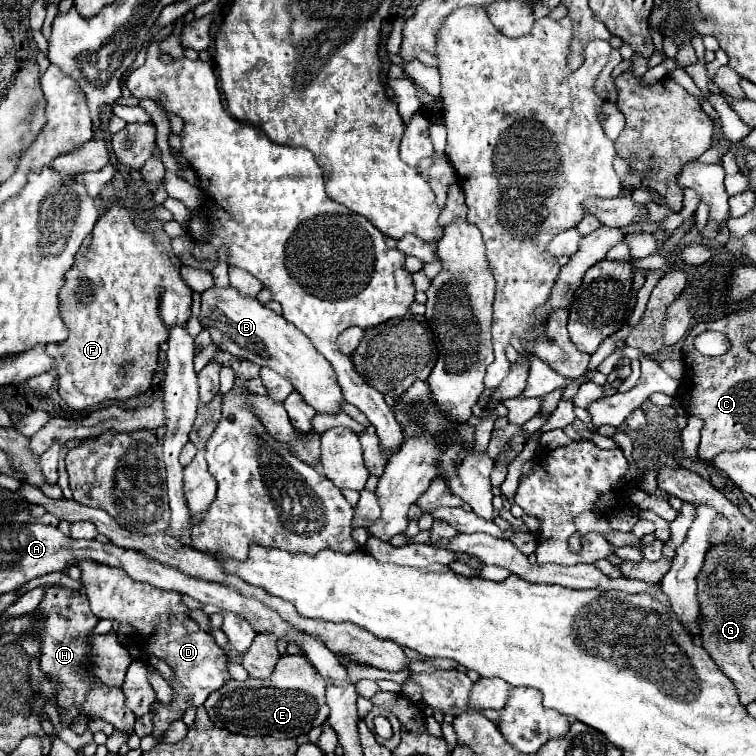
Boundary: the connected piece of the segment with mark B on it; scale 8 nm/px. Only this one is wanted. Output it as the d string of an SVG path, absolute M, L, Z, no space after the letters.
M212 286L202 292L202 308L200 308L200 324L212 336L212 342L238 358L246 358L258 366L268 366L282 376L290 378L294 388L302 394L302 398L316 410L316 412L338 412L342 392L336 384L336 376L332 366L320 356L312 342L296 330L290 322L282 316L274 314L270 308L260 304L252 296L240 294L232 286Z

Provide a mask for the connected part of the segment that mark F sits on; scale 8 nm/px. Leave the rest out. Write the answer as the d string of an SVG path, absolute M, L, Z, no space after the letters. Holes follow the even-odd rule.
M116 200L110 204L110 208L98 218L92 234L82 242L78 254L76 254L76 262L72 266L72 270L66 274L66 284L64 288L60 290L60 310L62 310L62 318L66 322L66 326L70 328L70 336L68 340L64 340L62 344L50 344L48 346L48 352L52 356L60 356L62 362L58 362L58 392L60 396L64 398L64 402L68 404L68 408L72 410L93 410L97 409L101 403L106 400L126 400L130 396L136 396L144 390L150 388L150 382L152 382L152 374L156 370L156 358L158 358L158 348L162 342L168 340L168 328L166 326L172 326L172 324L182 324L190 318L190 304L192 304L192 290L190 286L182 280L180 276L180 268L174 264L174 260L168 256L168 252L162 248L162 244L158 242L158 238L150 232L144 232L142 228L138 228L134 224L134 208L132 206L126 206L124 202ZM160 270L176 270L176 274L168 274L168 278L162 282L162 276L160 276Z

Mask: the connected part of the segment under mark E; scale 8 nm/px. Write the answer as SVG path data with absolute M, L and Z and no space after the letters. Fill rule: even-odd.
M282 656L274 672L266 680L248 678L246 682L228 680L220 690L214 690L212 696L204 702L204 708L214 726L226 728L244 736L270 734L276 738L300 736L310 732L314 726L324 724L328 718L326 712L326 682L314 670L314 666L304 656ZM278 692L294 694L278 694Z

